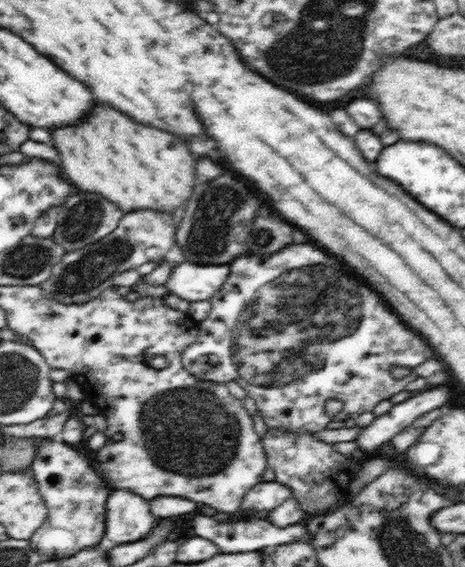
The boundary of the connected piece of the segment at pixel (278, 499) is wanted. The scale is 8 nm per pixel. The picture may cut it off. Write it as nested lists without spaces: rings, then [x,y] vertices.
[[[276,480],[257,483],[242,501],[242,511],[272,511],[292,498],[292,490]]]

